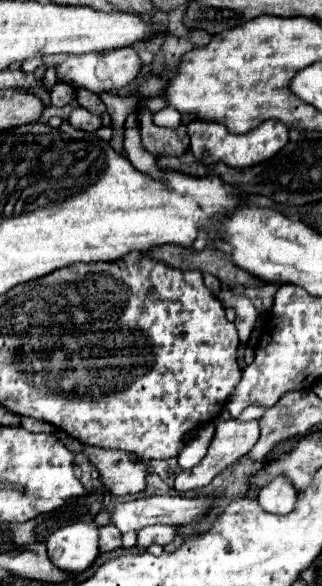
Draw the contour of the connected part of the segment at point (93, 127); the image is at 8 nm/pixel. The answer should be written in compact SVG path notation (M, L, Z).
M76 108L72 114L70 114L70 120L68 120L74 128L78 130L86 130L86 132L96 132L100 126L102 126L102 118L98 114L92 114L88 112L86 108Z

